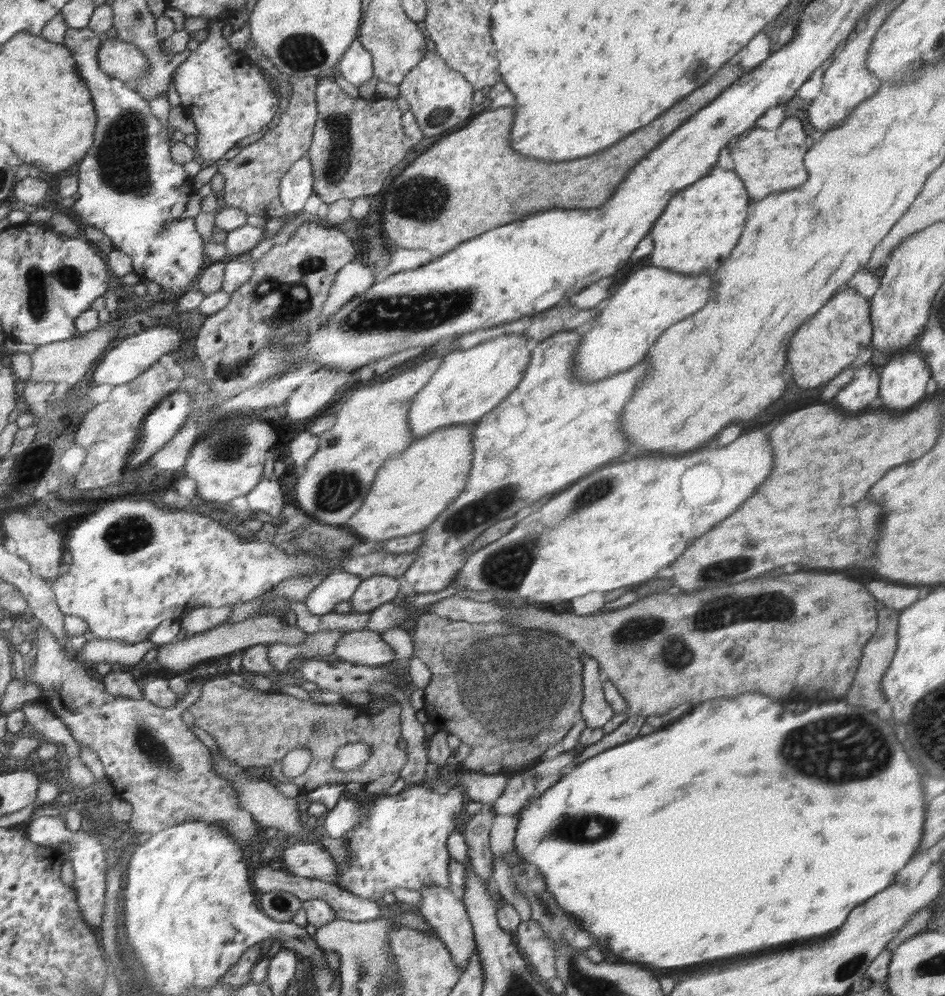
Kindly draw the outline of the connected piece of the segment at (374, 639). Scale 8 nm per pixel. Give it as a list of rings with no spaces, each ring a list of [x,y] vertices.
[[[368,629],[344,633],[333,654],[341,660],[363,665],[383,665],[394,660],[394,650],[382,640],[381,634]]]

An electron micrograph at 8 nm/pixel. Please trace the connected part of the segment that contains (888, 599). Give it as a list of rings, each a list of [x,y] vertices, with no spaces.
[[[872,580],[866,584],[868,592],[875,596],[876,600],[884,603],[886,608],[908,608],[920,598],[918,588],[914,586],[902,586],[886,580]]]

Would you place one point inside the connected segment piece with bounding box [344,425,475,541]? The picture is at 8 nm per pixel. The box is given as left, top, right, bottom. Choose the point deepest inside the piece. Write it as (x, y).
(418, 484)

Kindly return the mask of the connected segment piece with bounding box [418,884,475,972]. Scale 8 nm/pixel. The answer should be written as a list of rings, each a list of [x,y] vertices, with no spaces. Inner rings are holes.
[[[425,884],[418,892],[421,894],[418,912],[435,930],[439,939],[444,941],[450,950],[452,960],[459,966],[460,971],[464,972],[472,953],[475,952],[475,936],[467,915],[466,905],[462,903],[458,894],[451,891],[450,886],[427,886]]]

